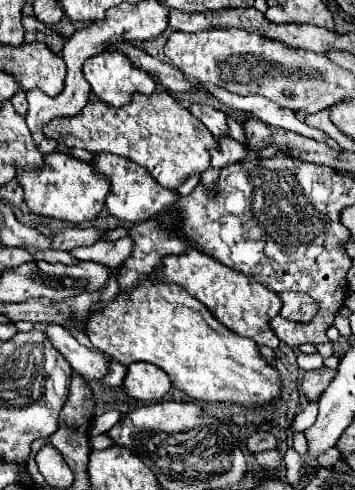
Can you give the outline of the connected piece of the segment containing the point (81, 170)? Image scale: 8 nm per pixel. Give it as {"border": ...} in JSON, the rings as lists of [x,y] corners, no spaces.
{"border":[[[61,151],[45,155],[43,167],[39,169],[19,169],[17,181],[23,187],[25,203],[33,213],[69,223],[83,223],[95,219],[101,213],[109,191],[107,179],[99,177],[99,173],[95,173],[89,163]]]}

